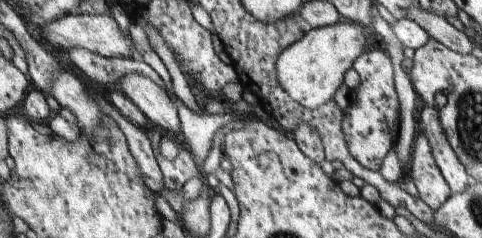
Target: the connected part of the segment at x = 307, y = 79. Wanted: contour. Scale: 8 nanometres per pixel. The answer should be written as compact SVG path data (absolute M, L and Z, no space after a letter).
M341 18L333 26L323 26L305 34L305 40L297 40L285 56L281 56L281 64L277 64L278 77L285 92L291 94L293 100L307 108L319 108L333 99L337 88L343 84L345 72L360 58L367 44L367 32L353 20Z

